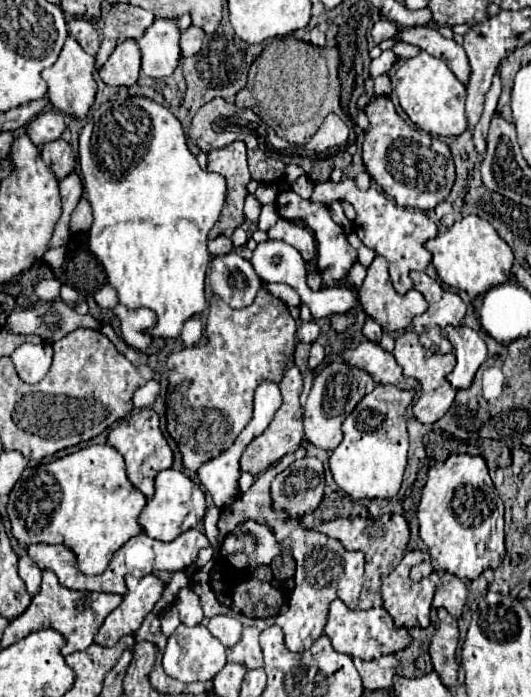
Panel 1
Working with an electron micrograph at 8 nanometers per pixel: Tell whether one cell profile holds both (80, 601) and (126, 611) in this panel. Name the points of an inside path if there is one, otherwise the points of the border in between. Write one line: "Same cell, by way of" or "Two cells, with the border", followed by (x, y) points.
Two cells, with the border (94, 643), (95, 636), (104, 624), (105, 618), (121, 604), (123, 595)

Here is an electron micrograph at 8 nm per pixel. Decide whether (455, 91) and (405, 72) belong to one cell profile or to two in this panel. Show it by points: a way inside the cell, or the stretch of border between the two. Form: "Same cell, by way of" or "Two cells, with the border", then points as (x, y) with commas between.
Same cell, by way of (430, 87)

